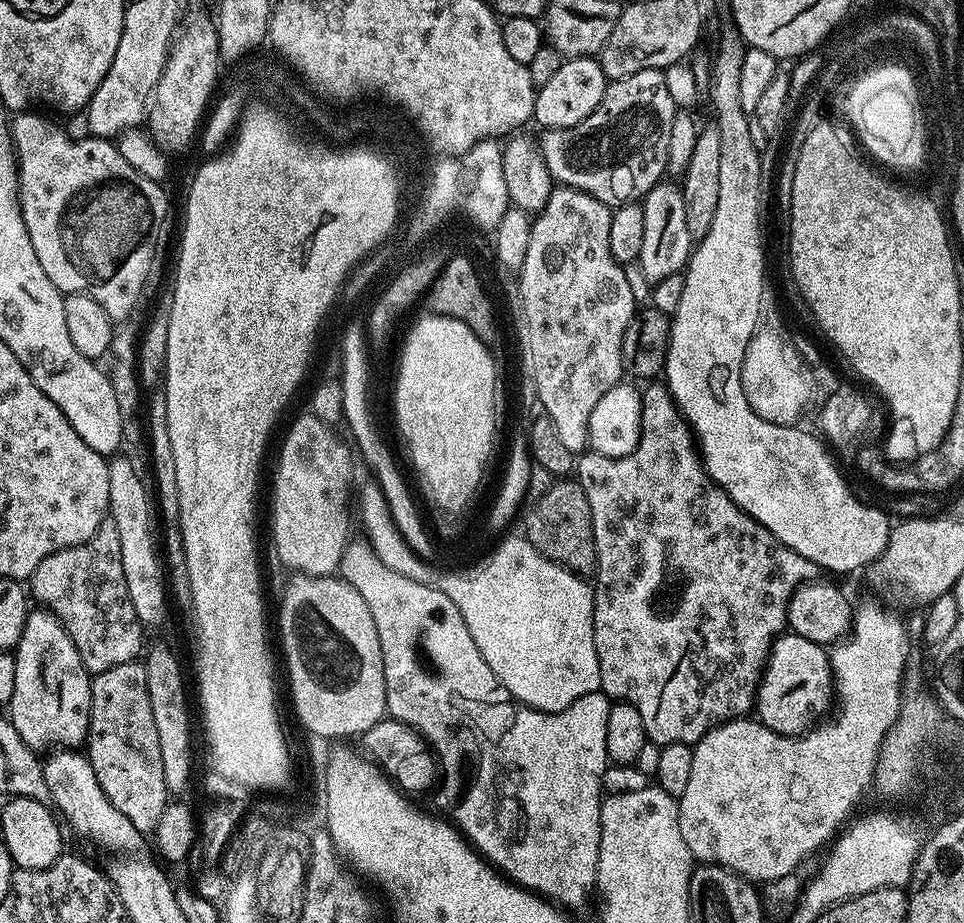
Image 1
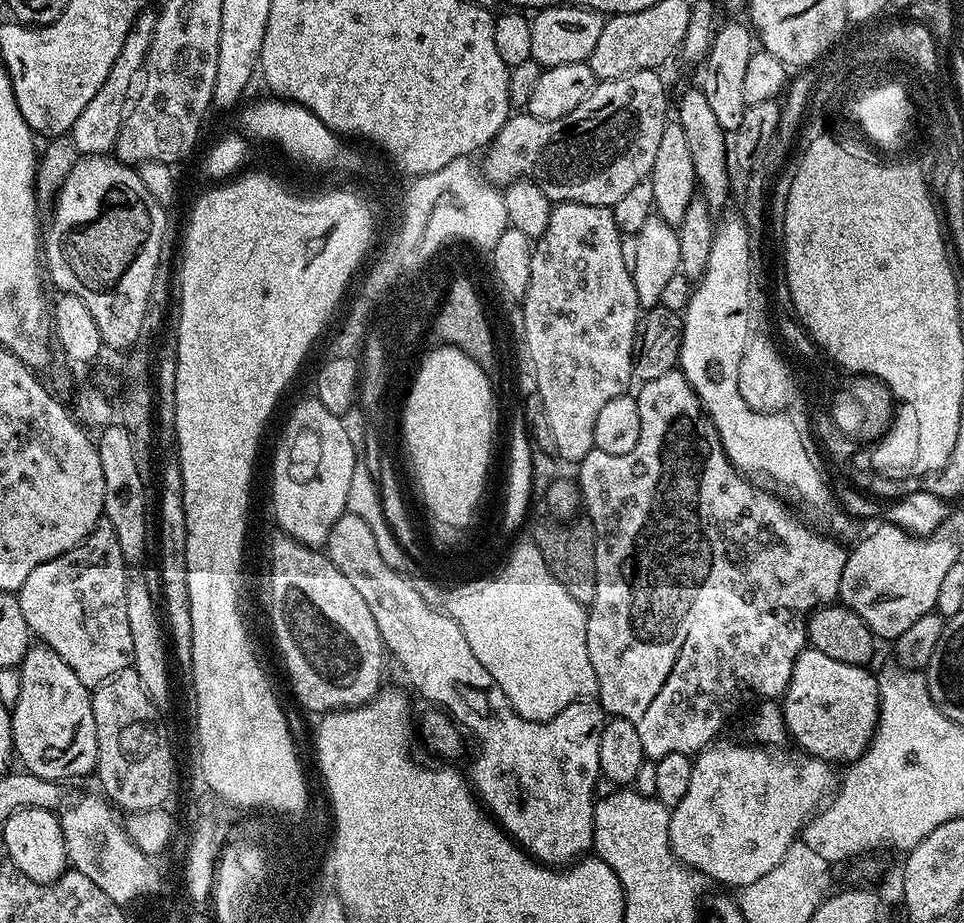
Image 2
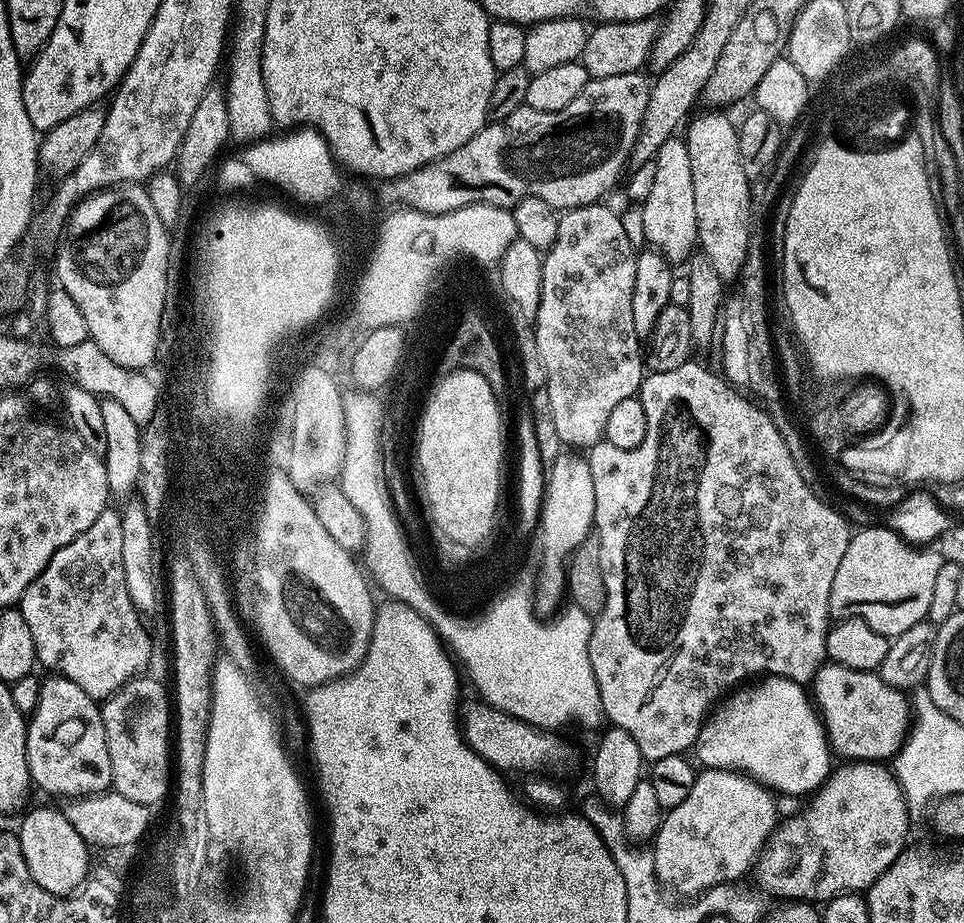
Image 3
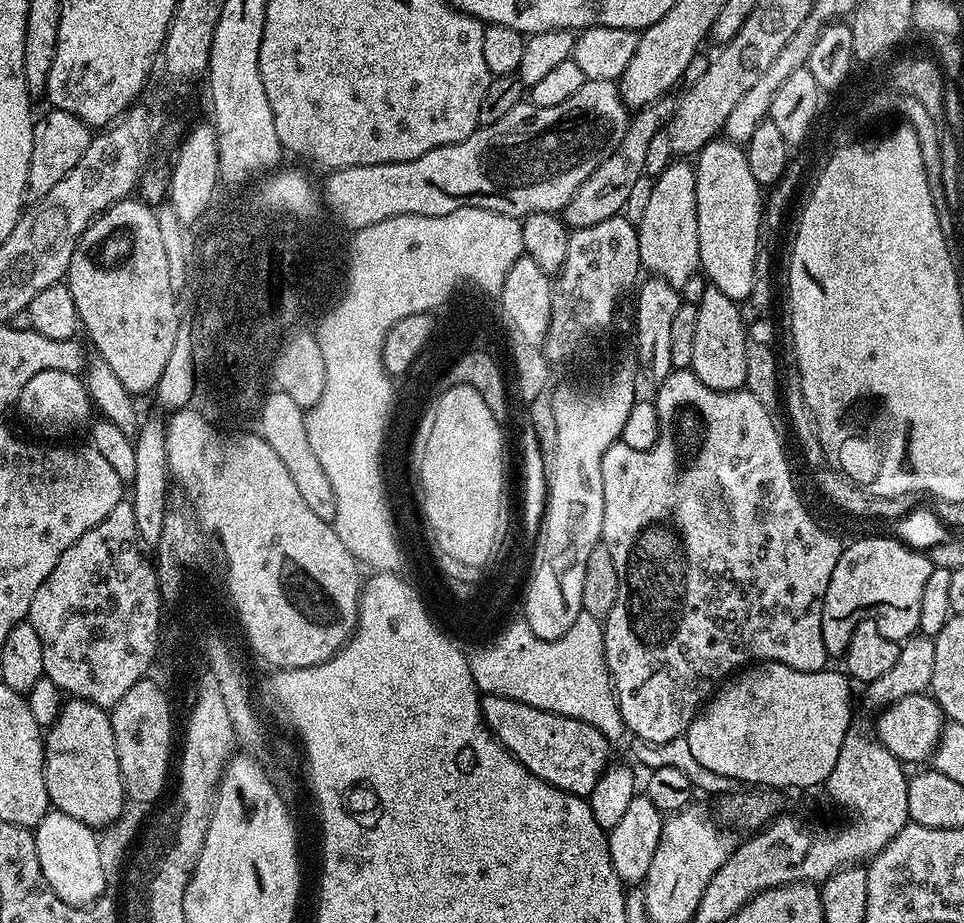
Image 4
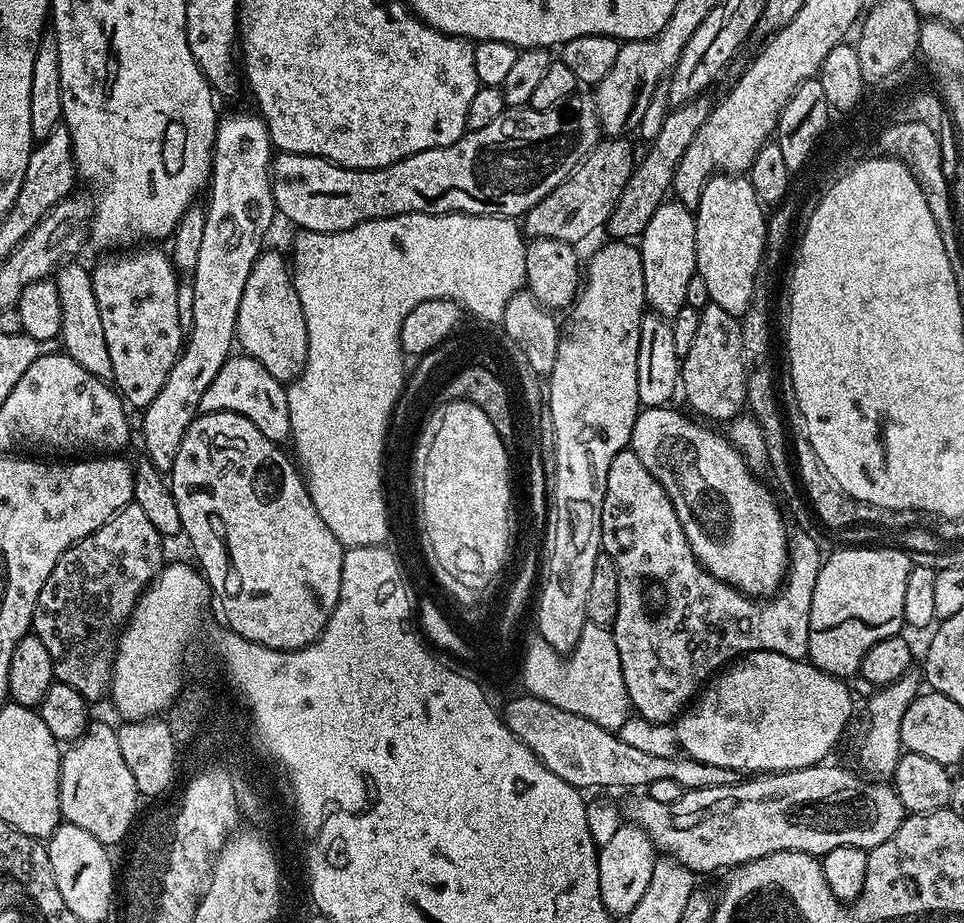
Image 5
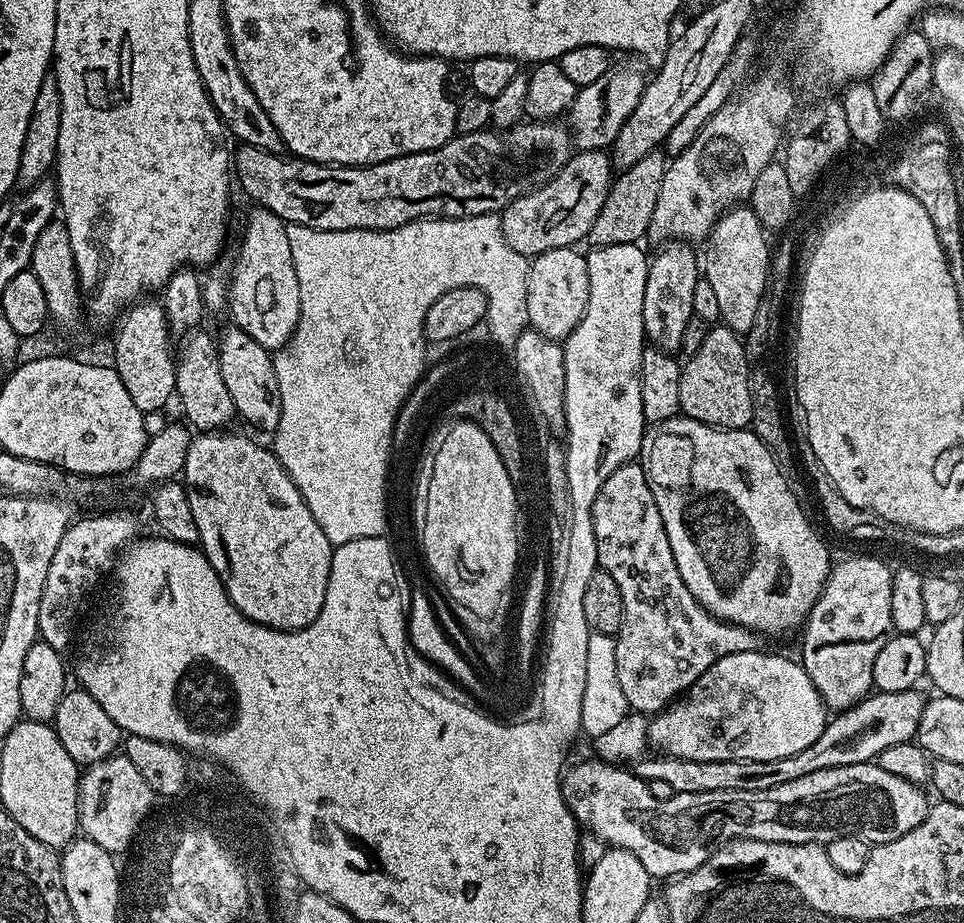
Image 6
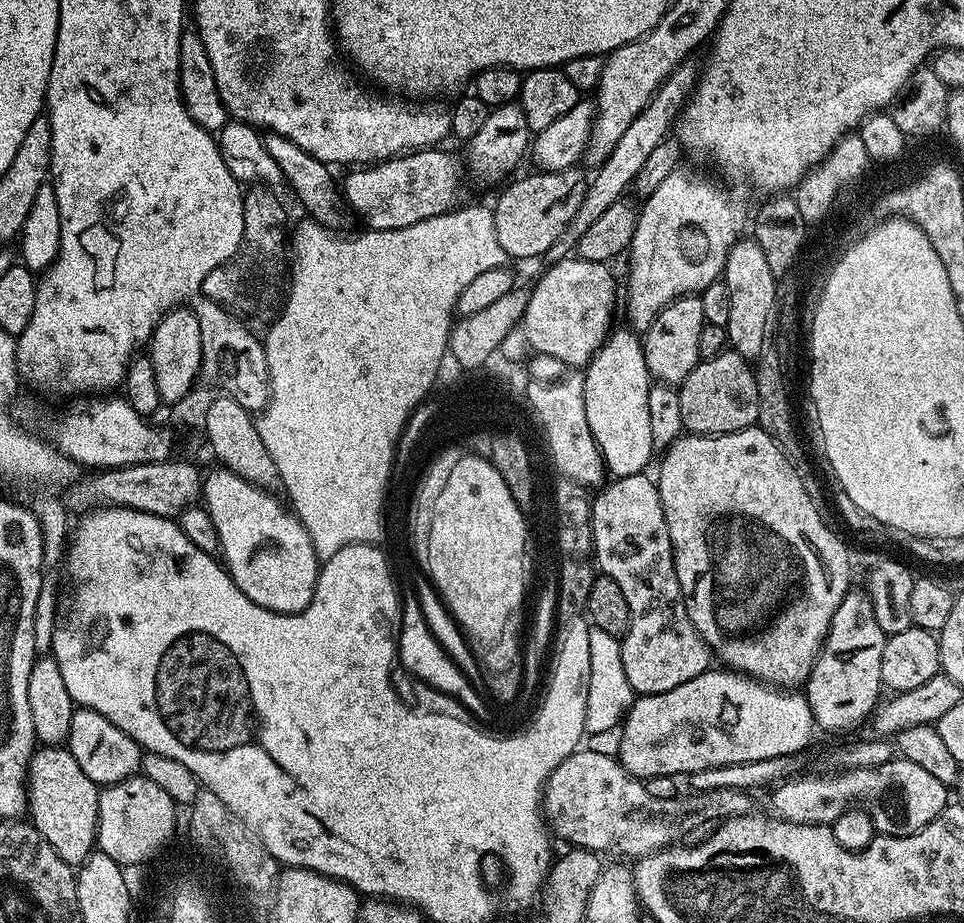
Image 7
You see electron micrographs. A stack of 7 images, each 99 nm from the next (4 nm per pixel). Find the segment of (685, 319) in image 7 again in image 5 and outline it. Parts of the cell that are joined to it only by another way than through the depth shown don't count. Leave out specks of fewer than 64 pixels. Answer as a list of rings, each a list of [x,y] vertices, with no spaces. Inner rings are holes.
[[[665,202],[654,210],[650,226],[638,238],[642,258],[644,298],[647,307],[662,317],[671,318],[686,307],[686,285],[696,275],[694,237],[696,217],[693,209],[679,202]]]

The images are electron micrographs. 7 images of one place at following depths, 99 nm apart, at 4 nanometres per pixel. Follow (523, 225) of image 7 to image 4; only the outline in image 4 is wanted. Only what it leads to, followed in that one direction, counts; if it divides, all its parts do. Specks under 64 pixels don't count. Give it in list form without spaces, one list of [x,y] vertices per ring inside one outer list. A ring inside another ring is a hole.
[[[661,98],[639,109],[629,119],[628,129],[622,142],[597,166],[594,174],[590,174],[590,178],[586,178],[582,186],[578,186],[574,198],[570,198],[570,202],[562,209],[562,219],[569,229],[594,226],[594,222],[602,222],[625,211],[624,203],[631,198],[636,183],[644,176],[646,150],[650,147],[650,138],[654,138],[654,134],[662,131],[675,109],[675,99]]]

